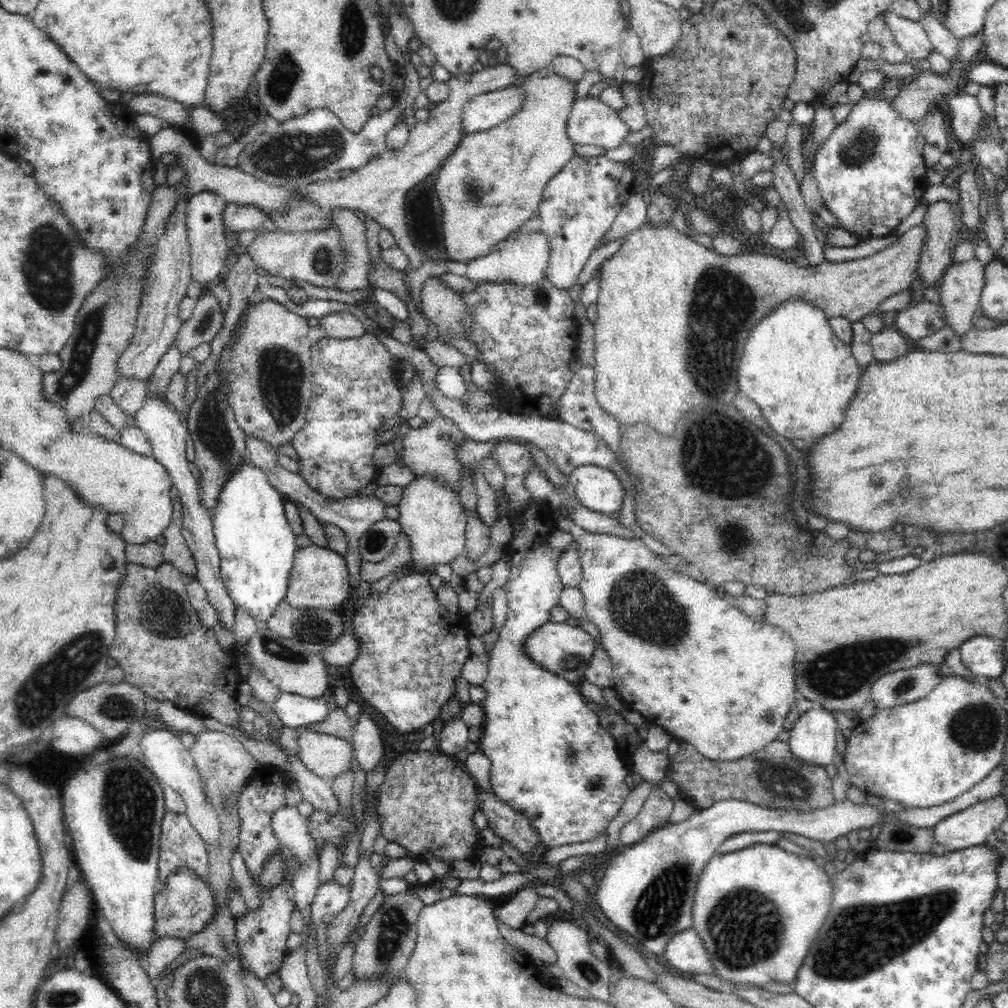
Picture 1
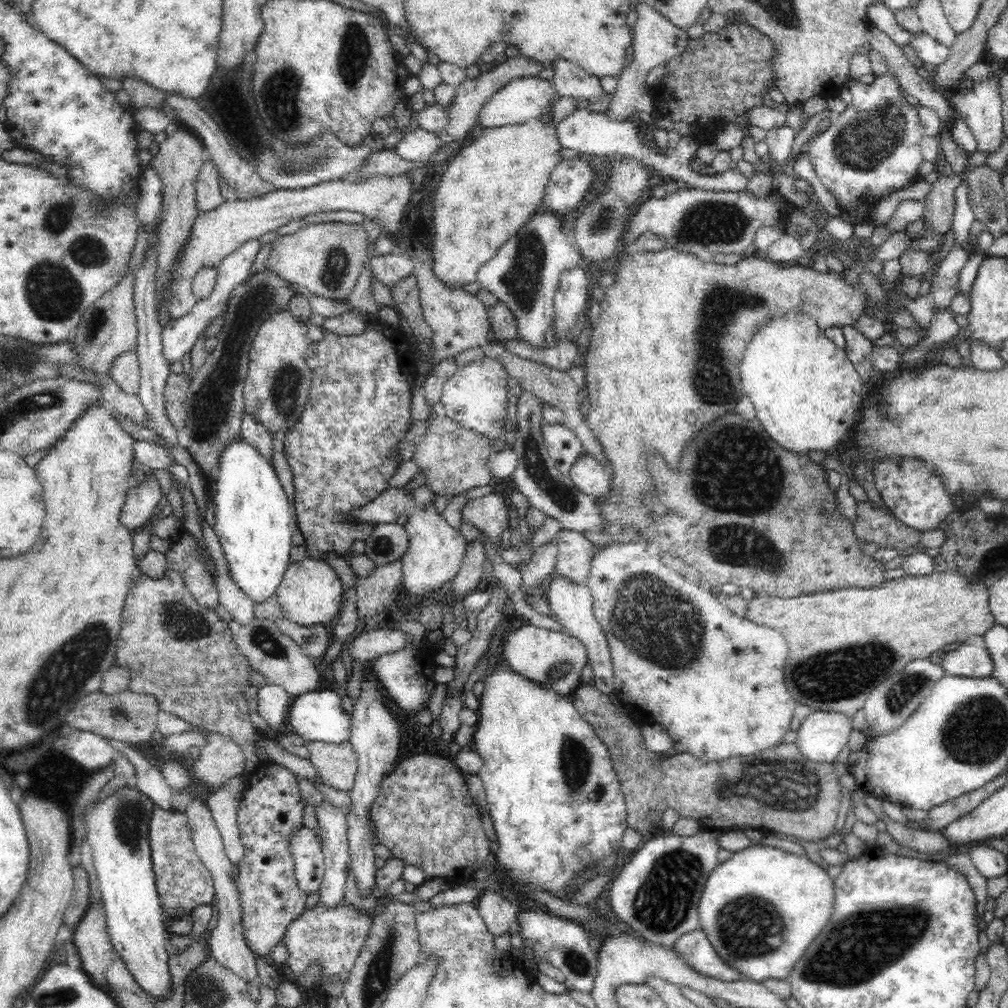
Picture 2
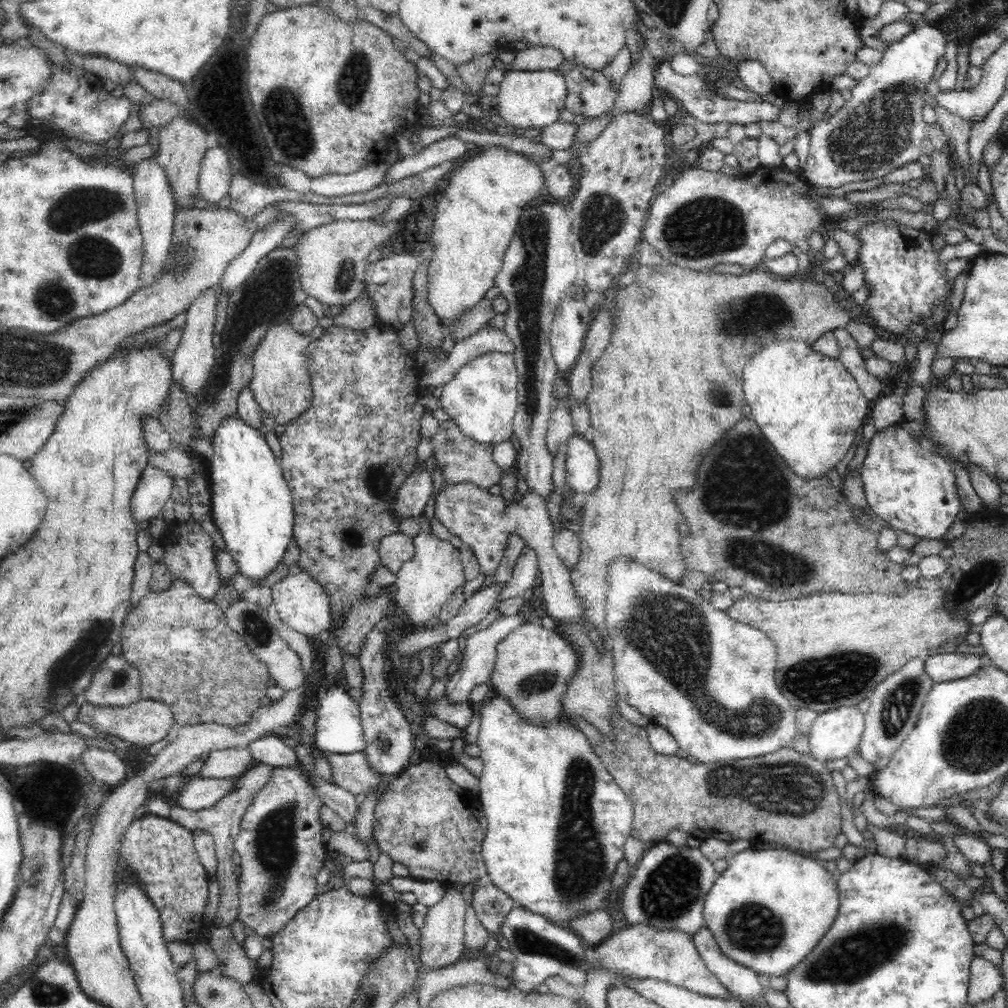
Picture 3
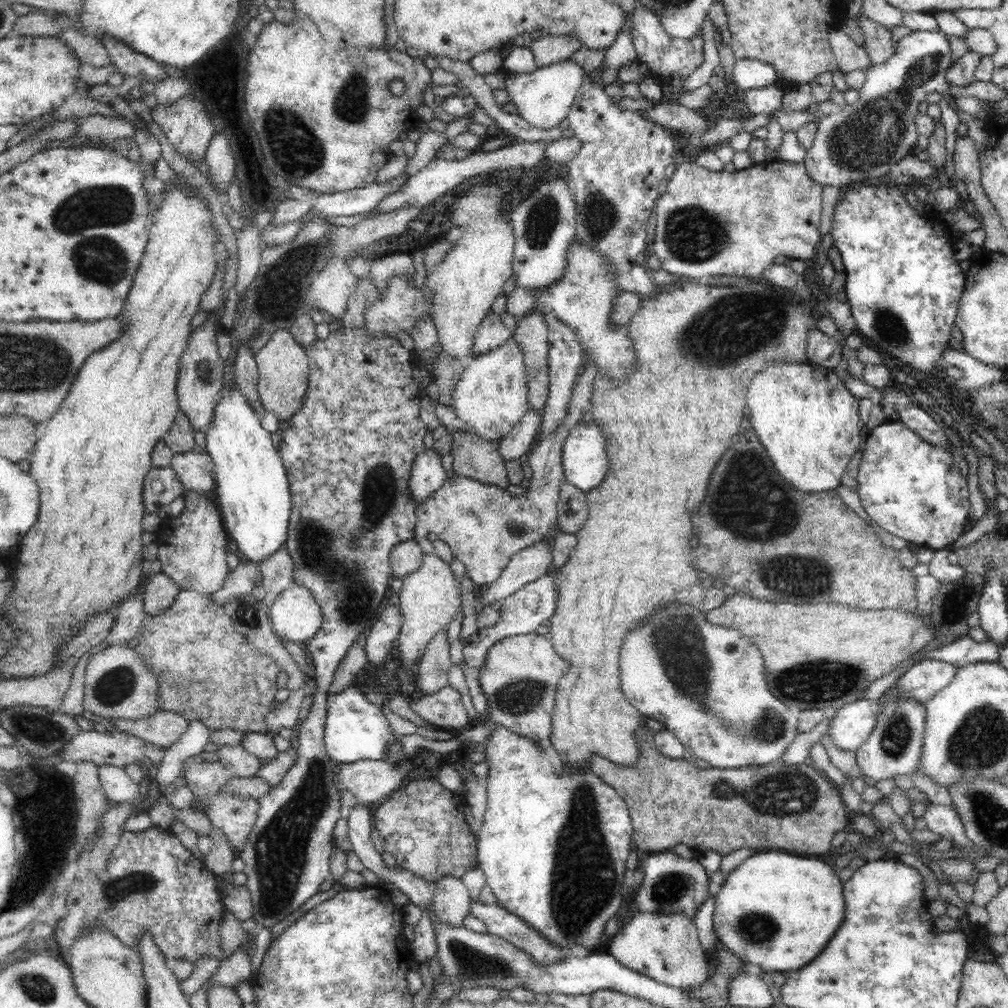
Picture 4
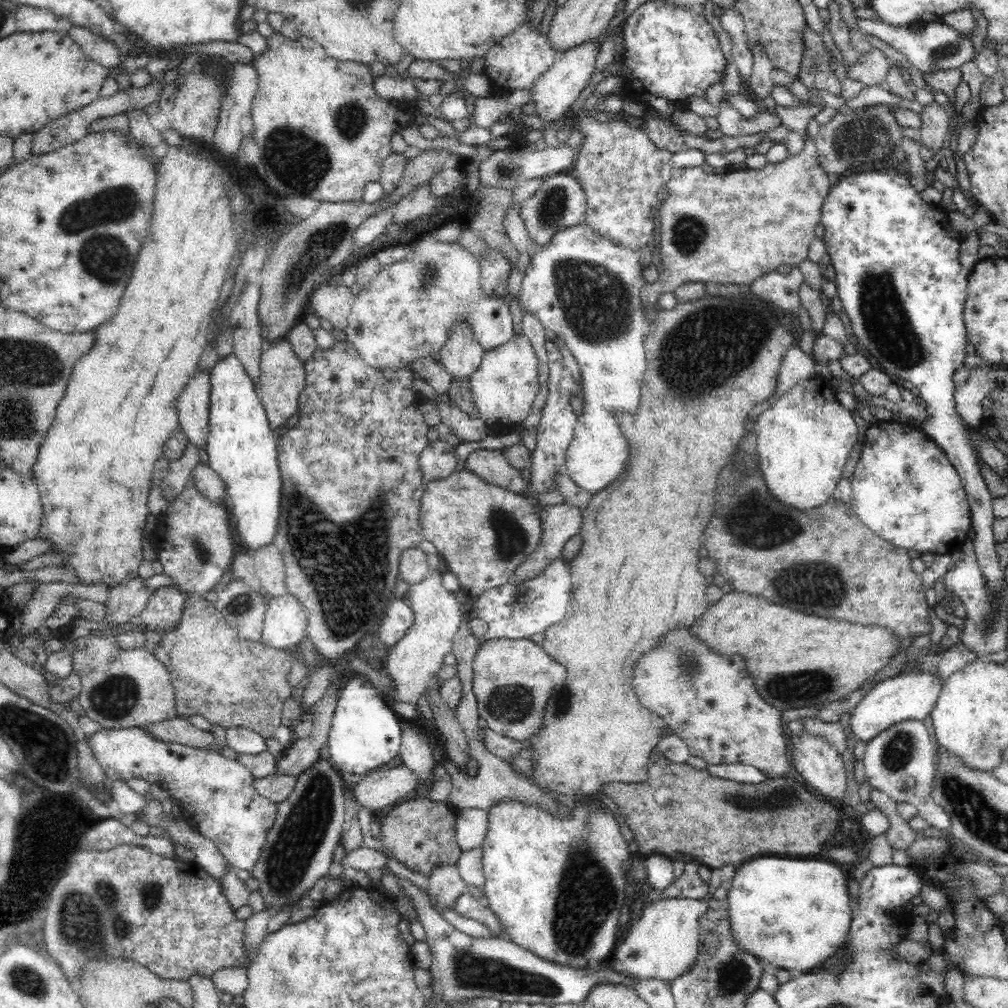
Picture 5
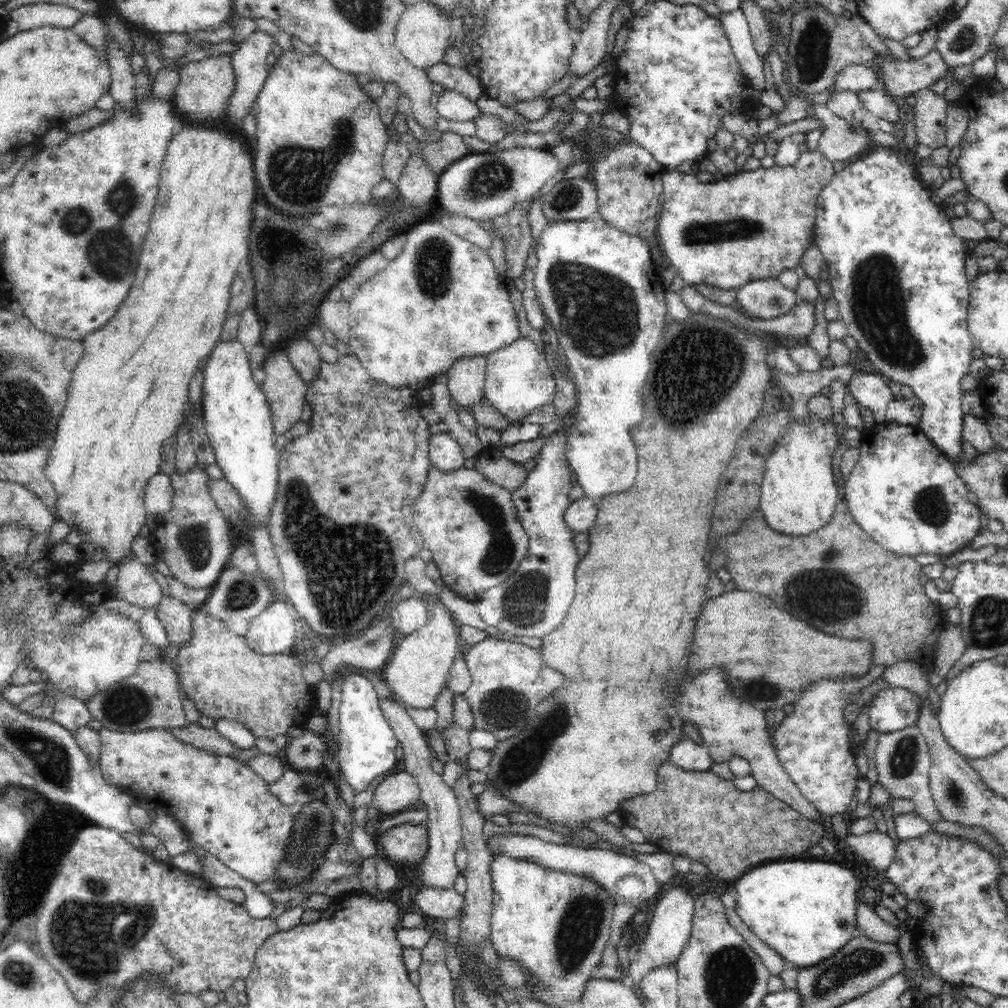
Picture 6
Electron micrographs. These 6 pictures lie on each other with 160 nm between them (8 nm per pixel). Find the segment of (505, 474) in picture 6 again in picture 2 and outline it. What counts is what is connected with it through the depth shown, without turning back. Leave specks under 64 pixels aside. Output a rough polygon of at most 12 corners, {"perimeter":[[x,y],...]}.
{"perimeter":[[430,418],[413,458],[434,495],[490,484],[492,441]]}

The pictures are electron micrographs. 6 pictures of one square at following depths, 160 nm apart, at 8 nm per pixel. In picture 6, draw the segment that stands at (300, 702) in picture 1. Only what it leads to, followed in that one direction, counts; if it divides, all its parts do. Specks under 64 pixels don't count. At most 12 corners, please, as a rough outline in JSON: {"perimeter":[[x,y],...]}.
{"perimeter":[[345,677],[339,768],[354,794],[396,766],[372,683]]}

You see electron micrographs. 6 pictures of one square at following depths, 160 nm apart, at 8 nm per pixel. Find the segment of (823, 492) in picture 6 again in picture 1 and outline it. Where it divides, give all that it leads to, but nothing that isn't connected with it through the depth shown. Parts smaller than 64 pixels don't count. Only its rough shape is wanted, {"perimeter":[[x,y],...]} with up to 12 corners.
{"perimeter":[[824,311],[752,327],[738,389],[770,428],[820,438],[862,370]]}

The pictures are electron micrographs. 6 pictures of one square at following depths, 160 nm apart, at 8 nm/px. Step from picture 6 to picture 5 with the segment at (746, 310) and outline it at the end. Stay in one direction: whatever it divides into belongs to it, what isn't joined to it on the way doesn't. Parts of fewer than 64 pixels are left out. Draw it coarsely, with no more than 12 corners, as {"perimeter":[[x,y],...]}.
{"perimeter":[[799,265],[769,272],[746,288],[778,310],[800,306]]}

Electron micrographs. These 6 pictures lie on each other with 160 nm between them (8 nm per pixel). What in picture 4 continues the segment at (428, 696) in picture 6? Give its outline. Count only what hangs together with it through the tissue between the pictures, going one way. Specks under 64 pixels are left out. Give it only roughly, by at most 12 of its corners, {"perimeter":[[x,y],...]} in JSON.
{"perimeter":[[434,553],[402,579],[407,672],[456,620],[460,583]]}

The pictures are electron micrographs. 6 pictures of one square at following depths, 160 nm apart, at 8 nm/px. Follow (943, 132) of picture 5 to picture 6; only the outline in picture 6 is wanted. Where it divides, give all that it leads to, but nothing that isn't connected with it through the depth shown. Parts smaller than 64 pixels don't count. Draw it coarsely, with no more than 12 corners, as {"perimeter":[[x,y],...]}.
{"perimeter":[[917,90],[918,142],[933,149],[946,140],[946,100]]}

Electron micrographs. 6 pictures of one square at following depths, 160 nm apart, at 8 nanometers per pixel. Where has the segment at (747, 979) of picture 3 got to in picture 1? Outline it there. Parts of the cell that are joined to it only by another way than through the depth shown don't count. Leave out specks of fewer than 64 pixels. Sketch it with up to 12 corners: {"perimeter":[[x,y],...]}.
{"perimeter":[[693,927],[674,935],[663,956],[685,972],[718,976]]}

